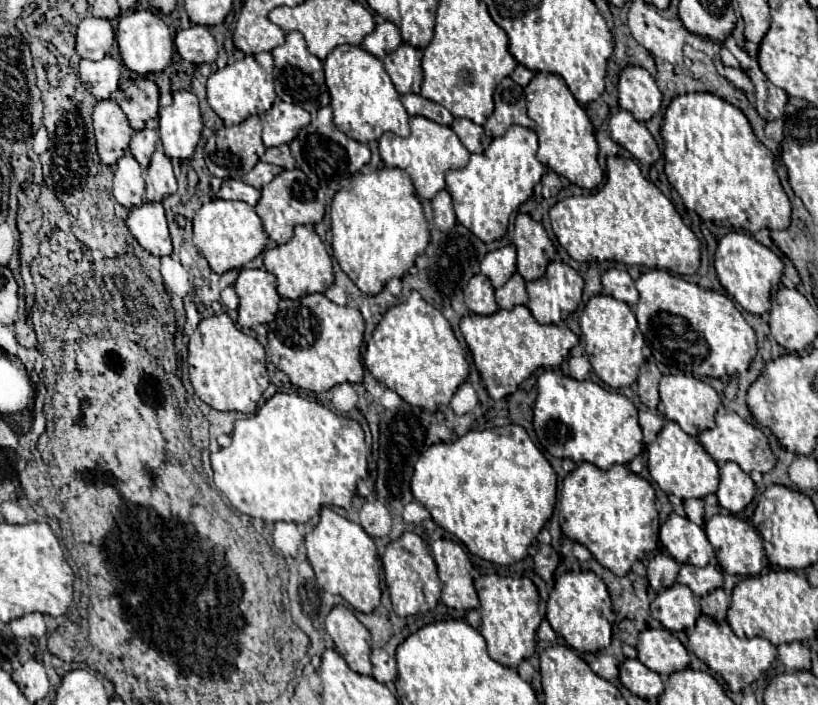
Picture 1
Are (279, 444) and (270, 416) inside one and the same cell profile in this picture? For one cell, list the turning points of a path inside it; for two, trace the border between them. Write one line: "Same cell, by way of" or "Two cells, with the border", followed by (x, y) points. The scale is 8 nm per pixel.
Same cell, by way of (282, 441)

